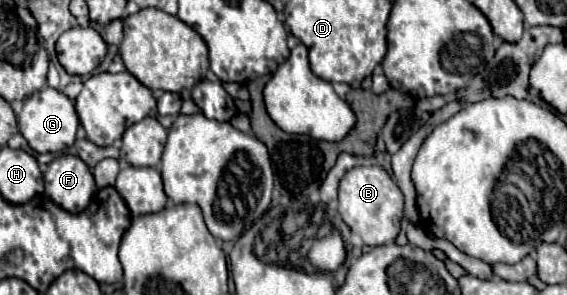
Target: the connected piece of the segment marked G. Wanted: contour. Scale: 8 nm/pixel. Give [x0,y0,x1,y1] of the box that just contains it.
[18,87,78,153]

